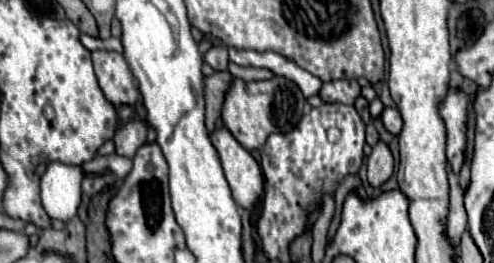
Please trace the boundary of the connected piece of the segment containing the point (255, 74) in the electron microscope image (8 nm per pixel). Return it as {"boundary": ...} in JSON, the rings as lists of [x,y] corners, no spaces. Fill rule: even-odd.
{"boundary":[[[228,62],[228,72],[236,78],[242,78],[242,80],[268,80],[272,78],[274,74],[270,70],[264,70],[264,68],[244,68],[244,66],[238,66],[234,62]]]}

